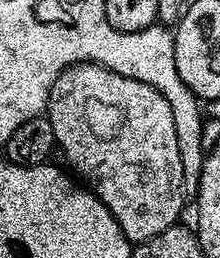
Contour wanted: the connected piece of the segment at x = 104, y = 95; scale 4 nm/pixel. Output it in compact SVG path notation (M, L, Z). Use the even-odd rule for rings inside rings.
M72 64L58 75L54 84L50 85L48 119L51 122L52 130L55 132L55 142L60 152L62 148L67 162L79 172L77 175L84 181L85 187L89 188L95 196L98 196L100 202L104 202L104 206L108 206L112 218L116 218L116 222L120 226L120 230L126 235L127 240L131 242L150 240L156 234L168 230L173 224L179 223L181 216L178 215L182 212L182 204L184 205L184 193L182 191L180 146L176 146L176 122L172 118L172 106L168 106L168 102L164 102L162 95L152 85L136 82L136 78L124 78L124 74L116 74L112 70L106 69L104 65Z

